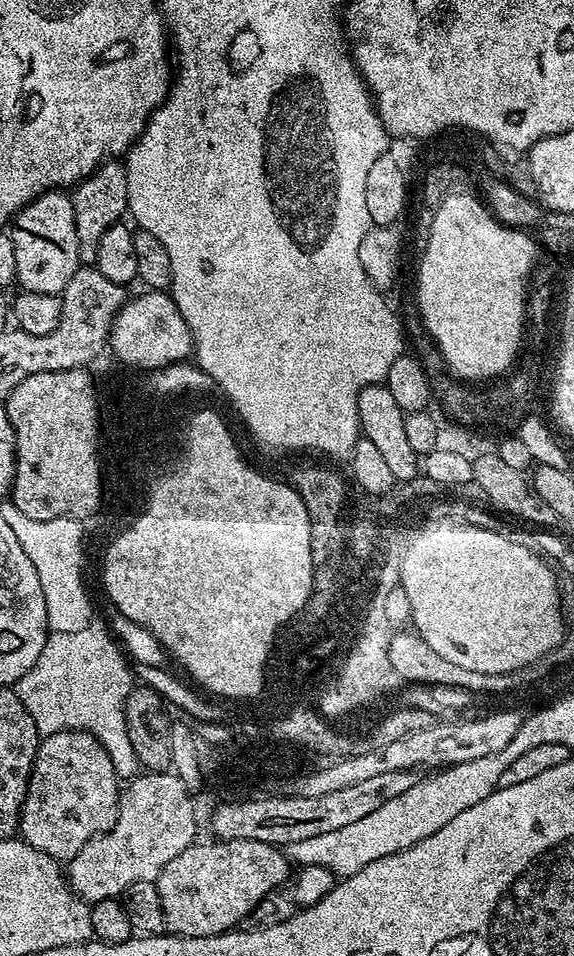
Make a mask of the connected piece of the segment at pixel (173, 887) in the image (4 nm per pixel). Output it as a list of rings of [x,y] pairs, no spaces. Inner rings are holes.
[[[257,840],[193,842],[178,858],[166,862],[156,881],[162,898],[164,927],[174,936],[217,936],[233,931],[243,916],[251,917],[264,899],[290,880],[290,861],[275,844]]]

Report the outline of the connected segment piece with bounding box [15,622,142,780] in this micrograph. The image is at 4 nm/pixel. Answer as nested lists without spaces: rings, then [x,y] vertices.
[[[94,622],[90,627],[73,633],[51,631],[47,642],[43,644],[38,661],[17,681],[15,689],[42,736],[64,731],[90,732],[110,754],[116,775],[122,780],[129,780],[142,770],[126,726],[126,700],[134,687],[134,674],[132,668],[130,672],[129,659],[119,643],[113,638],[111,631],[105,625],[102,626]]]

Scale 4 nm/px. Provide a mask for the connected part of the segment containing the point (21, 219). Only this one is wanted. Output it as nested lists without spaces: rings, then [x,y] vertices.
[[[64,190],[43,192],[12,217],[10,235],[18,265],[16,284],[25,292],[60,296],[70,278],[82,267],[71,195]]]

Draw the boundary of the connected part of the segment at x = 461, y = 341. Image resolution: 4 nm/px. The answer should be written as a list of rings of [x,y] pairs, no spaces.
[[[461,190],[448,196],[432,218],[429,225],[432,232],[432,248],[428,248],[428,260],[422,266],[422,287],[420,287],[420,301],[424,304],[424,316],[428,316],[425,331],[428,332],[435,351],[444,358],[444,363],[459,379],[465,382],[488,382],[492,372],[500,372],[508,364],[508,356],[512,356],[516,348],[516,332],[520,332],[520,288],[524,285],[524,272],[528,272],[528,263],[532,256],[530,242],[524,240],[524,230],[507,228],[491,215],[487,205],[479,195],[471,196],[468,190]]]

